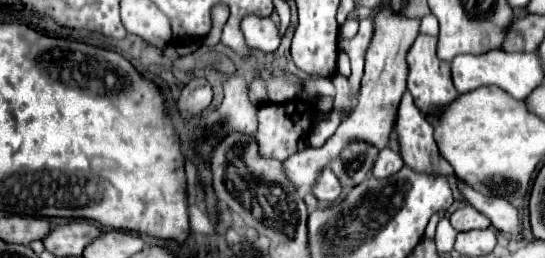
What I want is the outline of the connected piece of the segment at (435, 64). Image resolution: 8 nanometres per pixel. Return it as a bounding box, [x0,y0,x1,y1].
[408,34,458,116]

